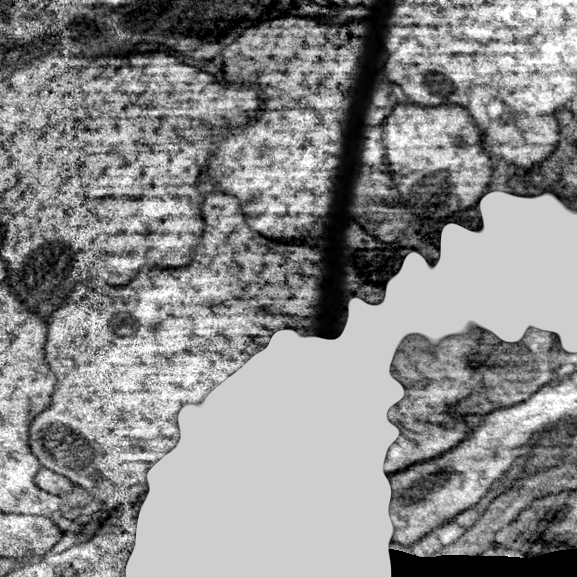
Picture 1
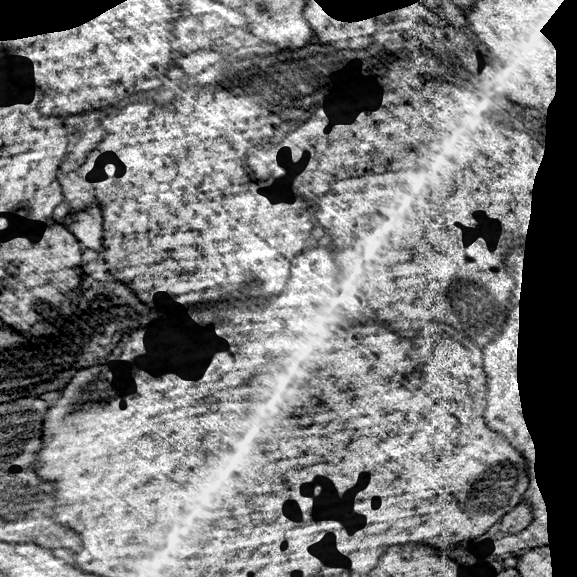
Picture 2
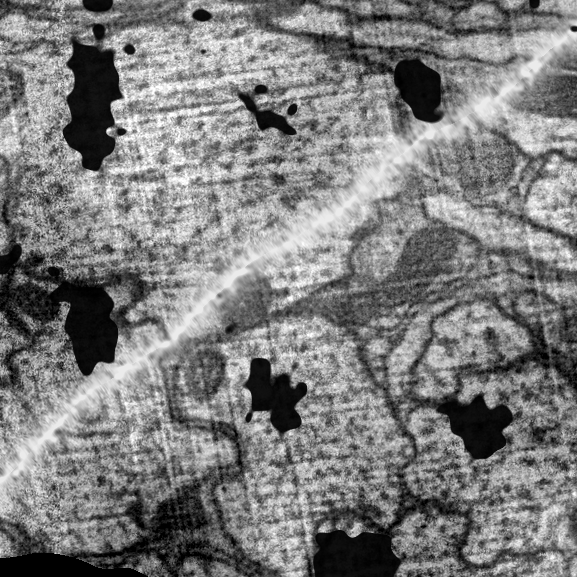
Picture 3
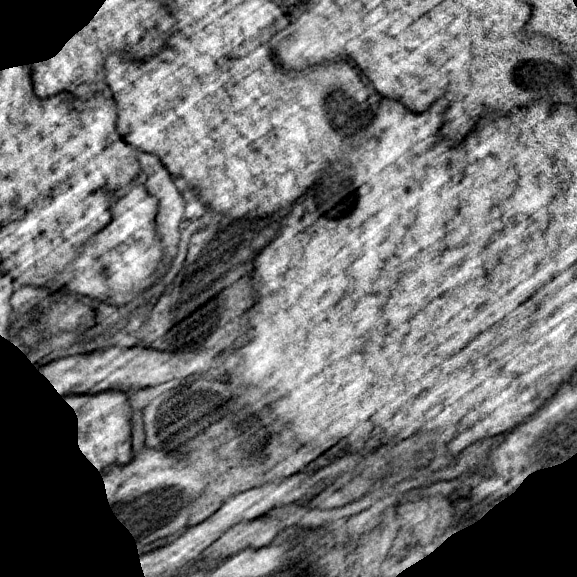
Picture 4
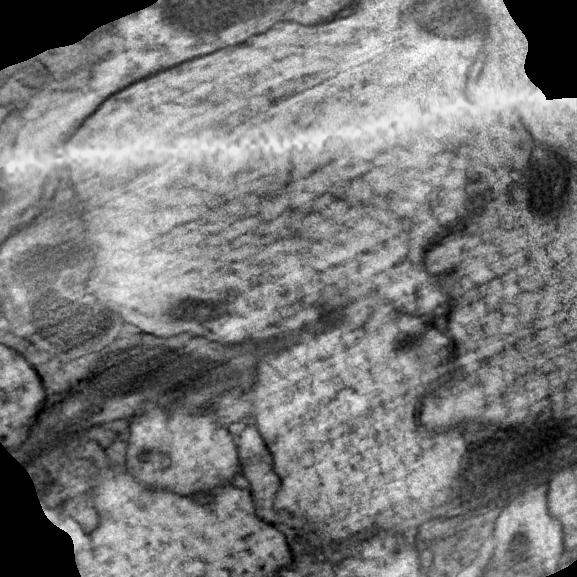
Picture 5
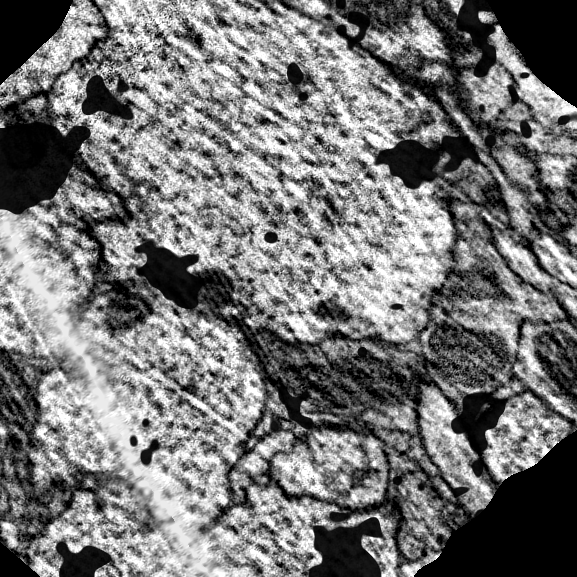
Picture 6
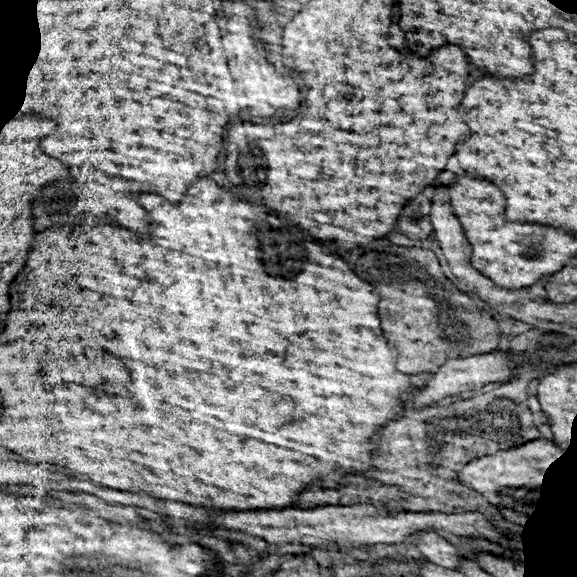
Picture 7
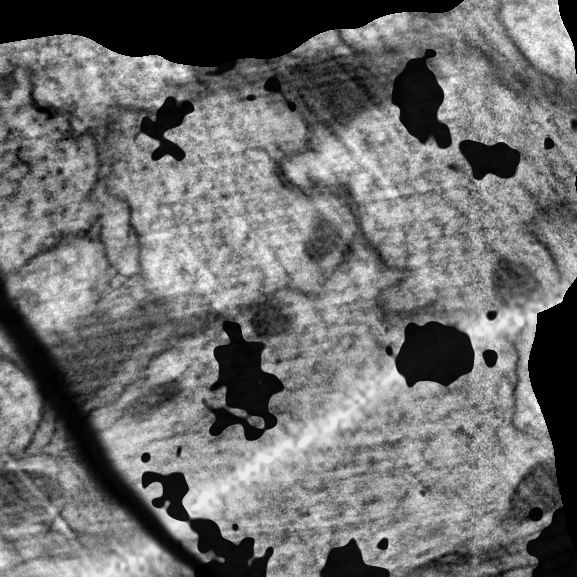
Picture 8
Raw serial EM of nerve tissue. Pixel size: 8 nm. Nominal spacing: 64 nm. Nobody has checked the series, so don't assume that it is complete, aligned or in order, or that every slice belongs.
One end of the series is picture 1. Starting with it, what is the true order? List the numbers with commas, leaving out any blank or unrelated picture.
1, 2, 5, 8, 6, 4, 3, 7

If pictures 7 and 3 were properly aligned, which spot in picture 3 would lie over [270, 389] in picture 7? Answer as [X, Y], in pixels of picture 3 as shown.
[274, 152]

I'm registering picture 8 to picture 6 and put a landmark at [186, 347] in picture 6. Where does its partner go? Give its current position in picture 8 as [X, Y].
[251, 255]

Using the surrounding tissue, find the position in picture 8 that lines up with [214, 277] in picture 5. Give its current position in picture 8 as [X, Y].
[184, 419]

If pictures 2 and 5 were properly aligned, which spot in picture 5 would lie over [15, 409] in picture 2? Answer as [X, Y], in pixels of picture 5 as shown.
[90, 341]

